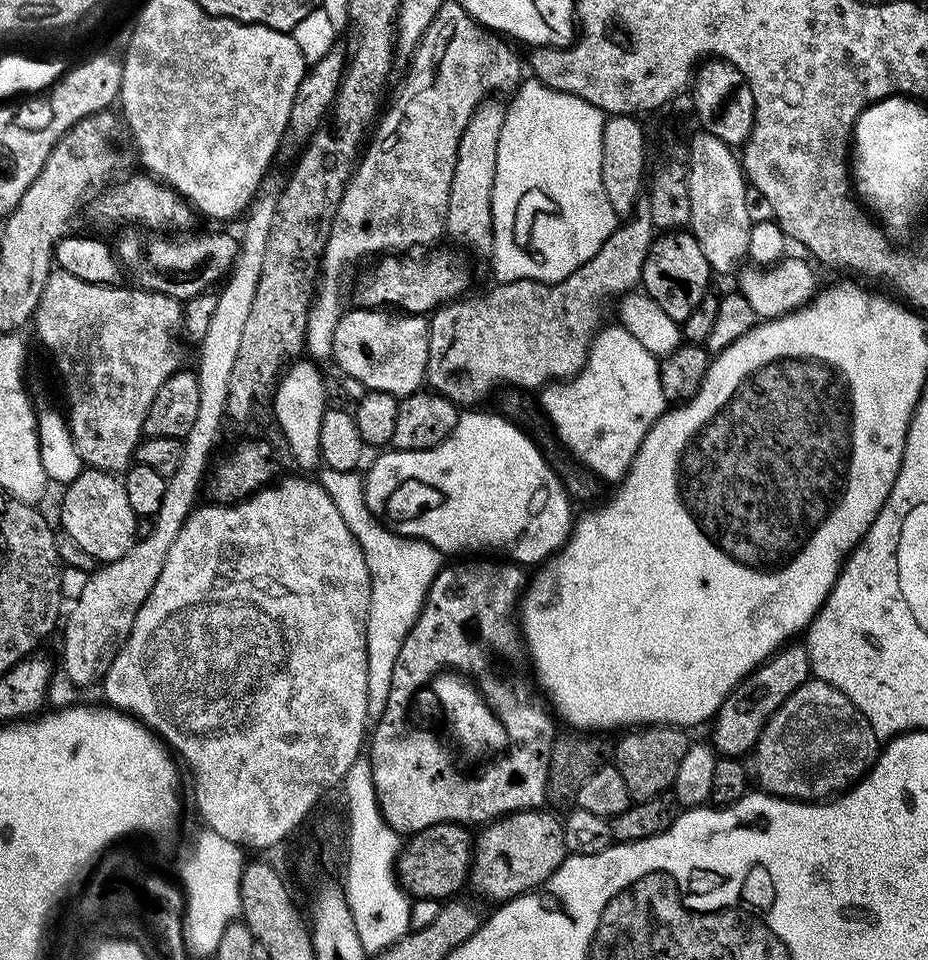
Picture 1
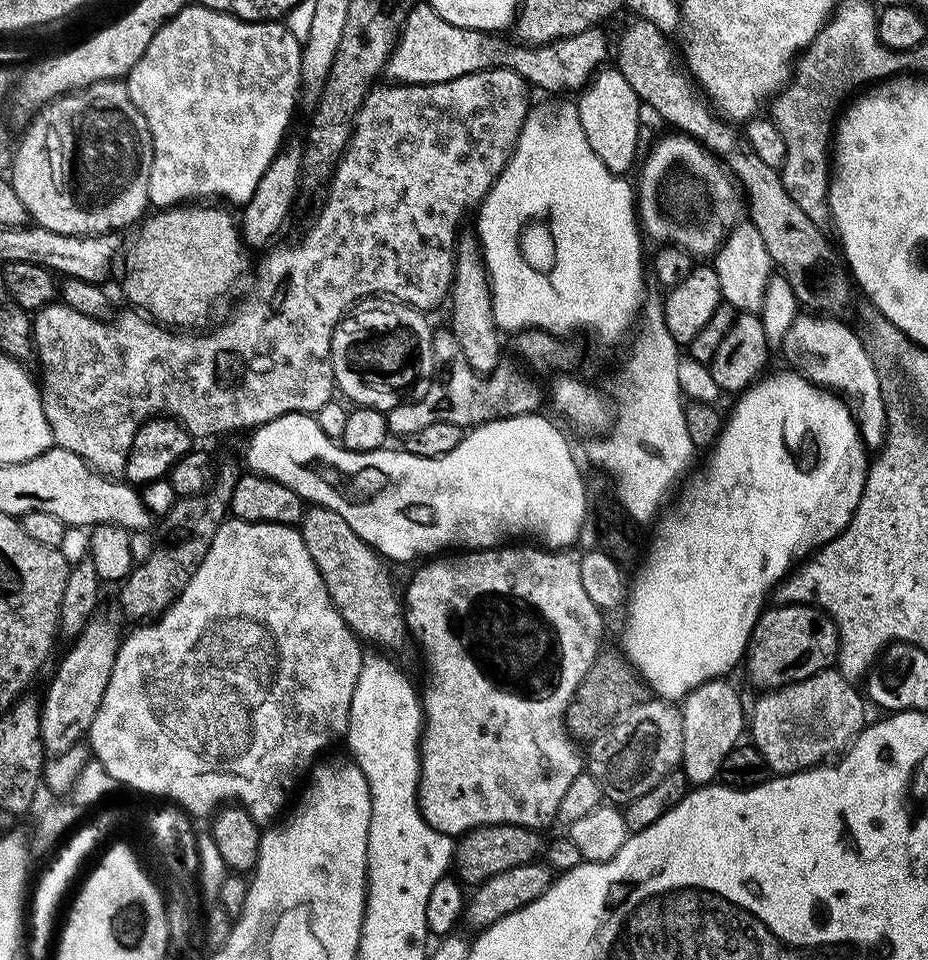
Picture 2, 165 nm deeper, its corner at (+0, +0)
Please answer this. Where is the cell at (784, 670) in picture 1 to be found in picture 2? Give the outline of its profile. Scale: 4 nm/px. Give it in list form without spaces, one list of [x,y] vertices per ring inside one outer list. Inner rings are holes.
[[[780,602],[777,608],[765,607],[756,620],[742,668],[748,671],[749,682],[760,688],[756,690],[771,690],[829,671],[837,663],[839,655],[840,635],[823,608]]]

